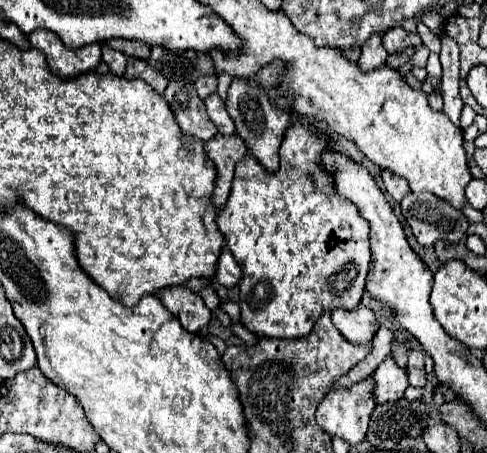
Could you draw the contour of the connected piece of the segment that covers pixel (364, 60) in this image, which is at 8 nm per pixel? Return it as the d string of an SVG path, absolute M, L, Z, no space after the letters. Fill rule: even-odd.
M376 34L368 42L364 42L362 56L358 60L358 68L362 72L376 70L376 68L380 68L380 66L386 64L386 58L388 58L388 54L382 50L382 34Z

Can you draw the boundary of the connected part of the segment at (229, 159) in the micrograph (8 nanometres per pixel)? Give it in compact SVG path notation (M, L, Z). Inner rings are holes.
M216 134L212 140L204 144L204 150L216 168L216 188L212 192L212 204L216 206L216 210L220 210L230 194L234 166L248 154L248 150L244 140L236 134L232 136Z

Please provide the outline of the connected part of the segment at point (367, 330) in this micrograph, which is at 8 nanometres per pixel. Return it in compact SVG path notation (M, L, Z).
M358 306L356 310L332 310L332 322L340 330L340 334L352 342L368 346L380 328L374 312L366 306Z

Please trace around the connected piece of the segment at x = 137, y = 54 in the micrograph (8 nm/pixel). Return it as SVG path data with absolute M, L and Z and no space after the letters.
M110 40L106 44L110 48L114 48L114 50L122 50L130 58L142 58L142 60L146 60L150 56L150 46L144 46L144 44L134 42L134 40Z

